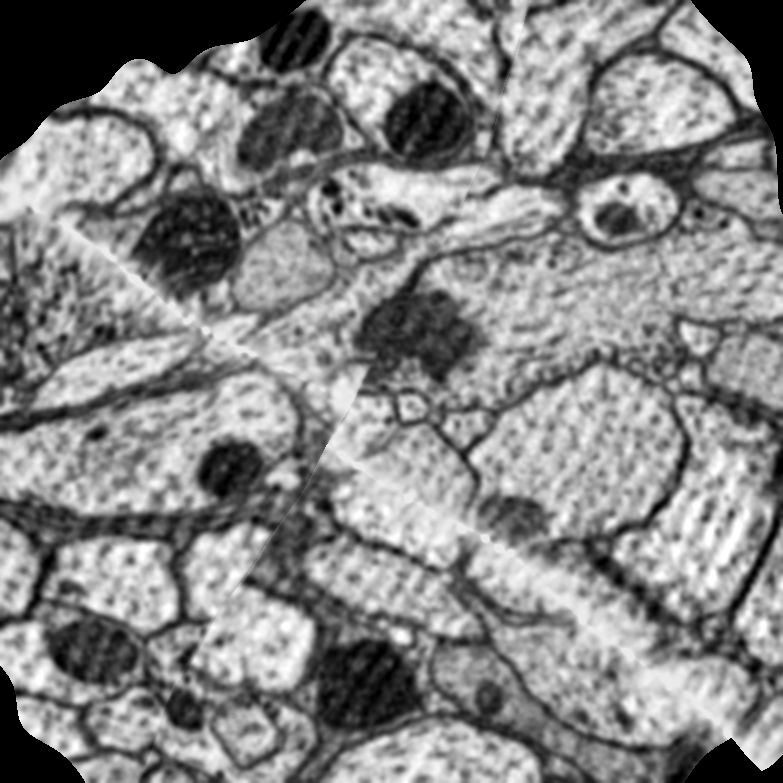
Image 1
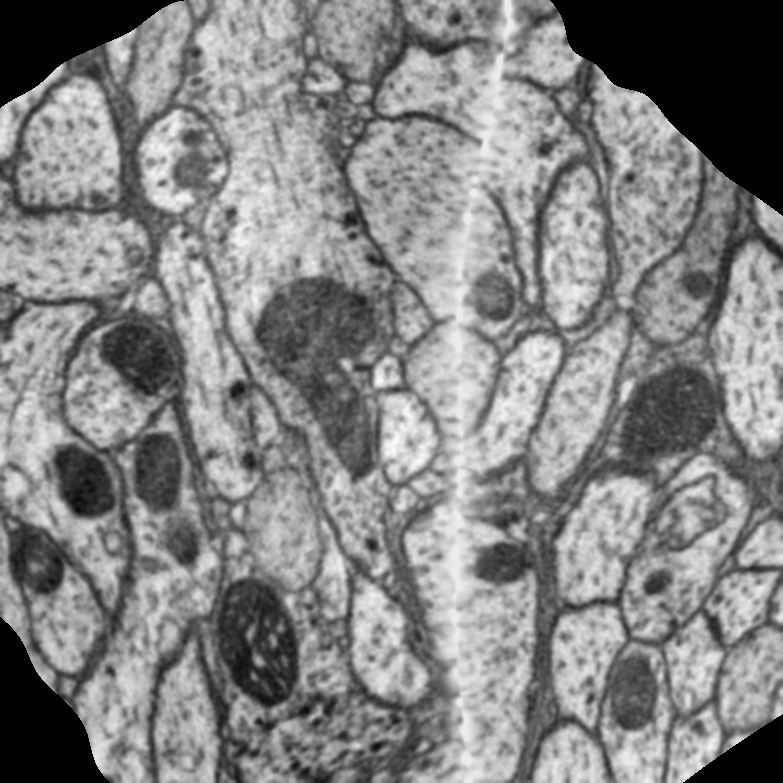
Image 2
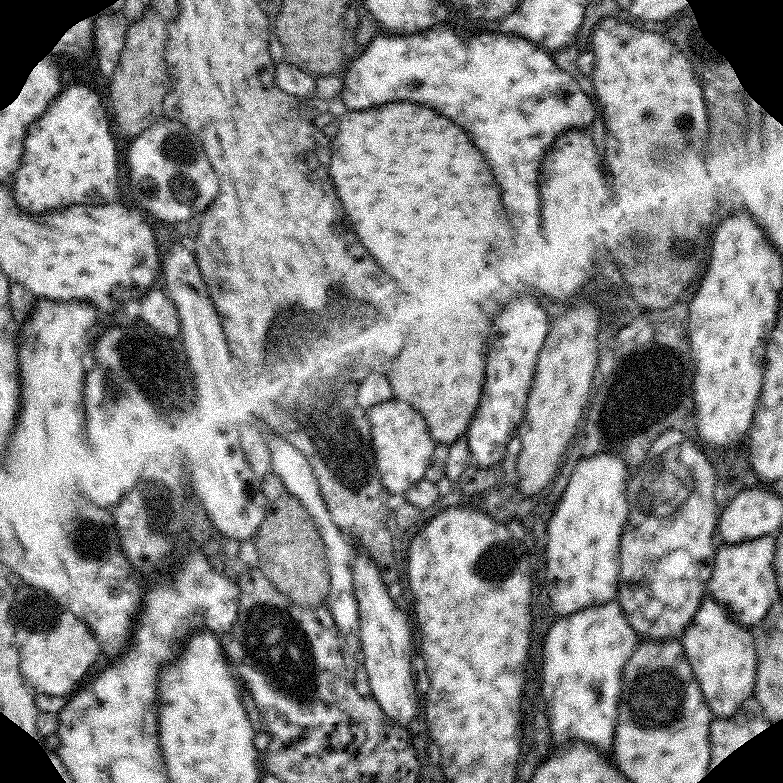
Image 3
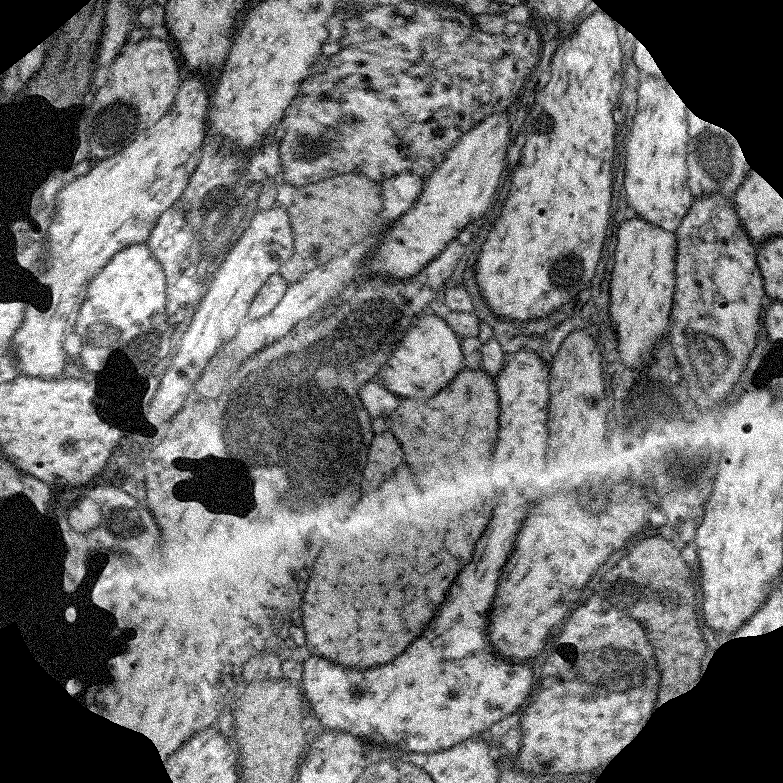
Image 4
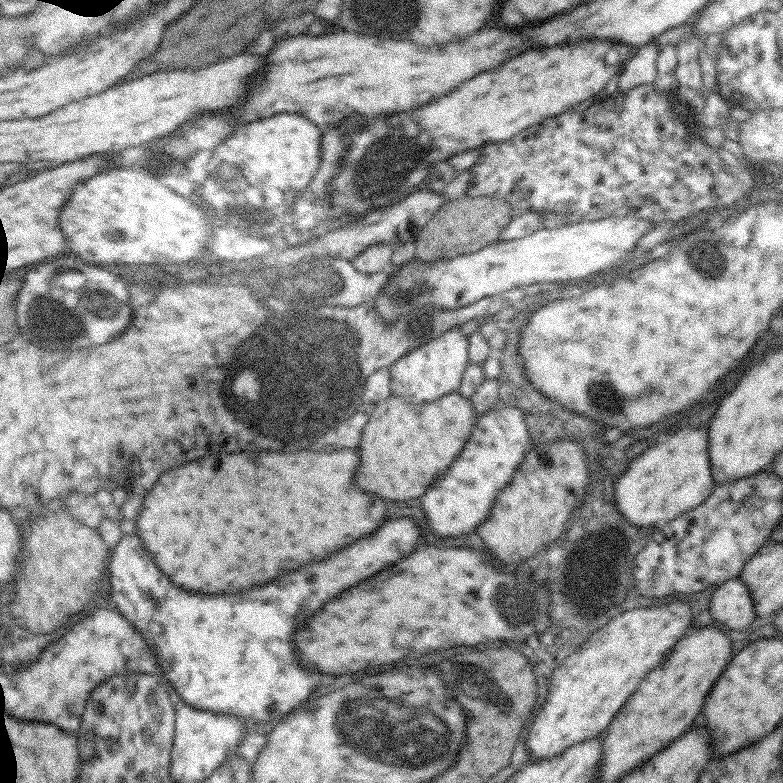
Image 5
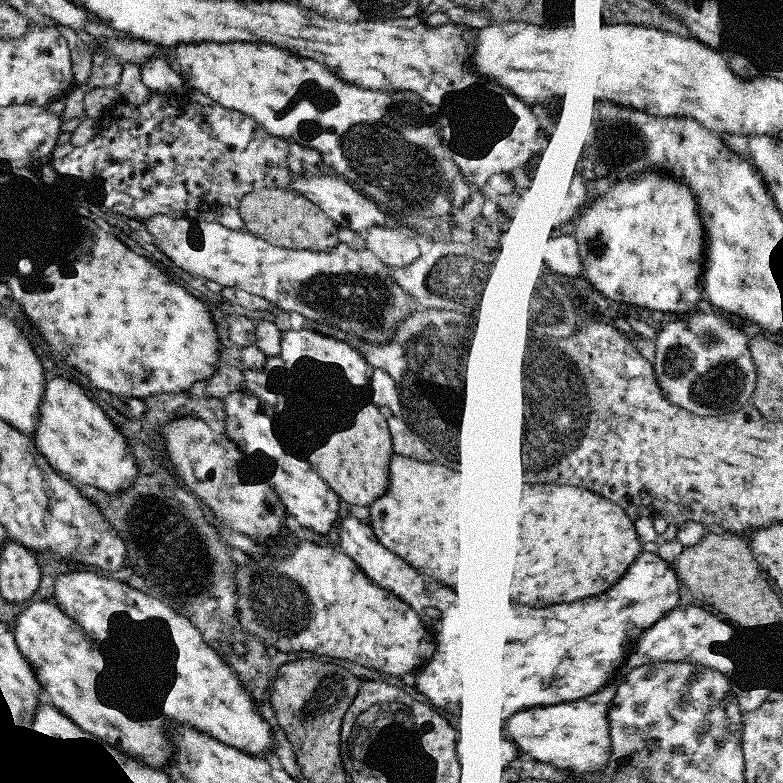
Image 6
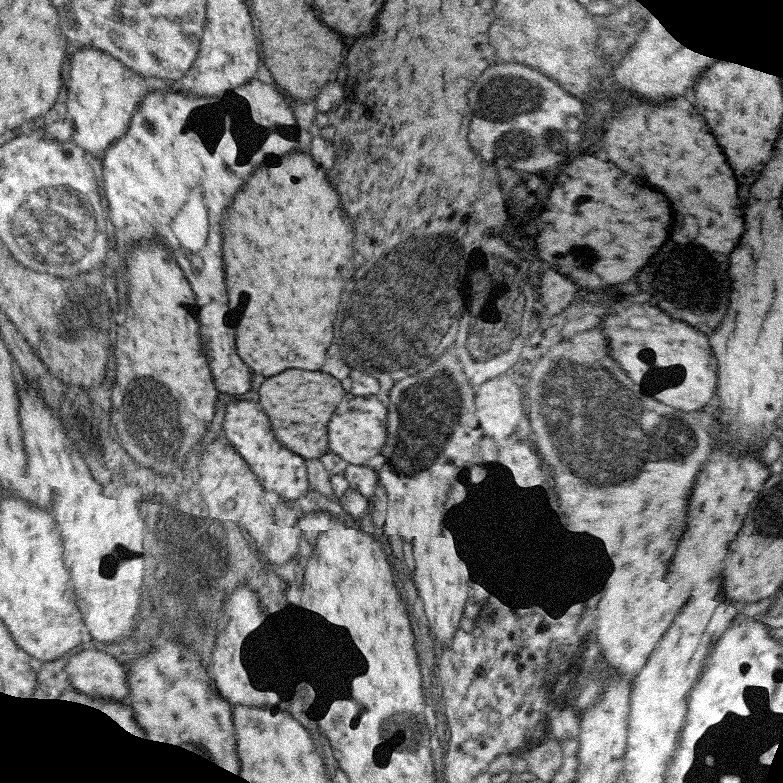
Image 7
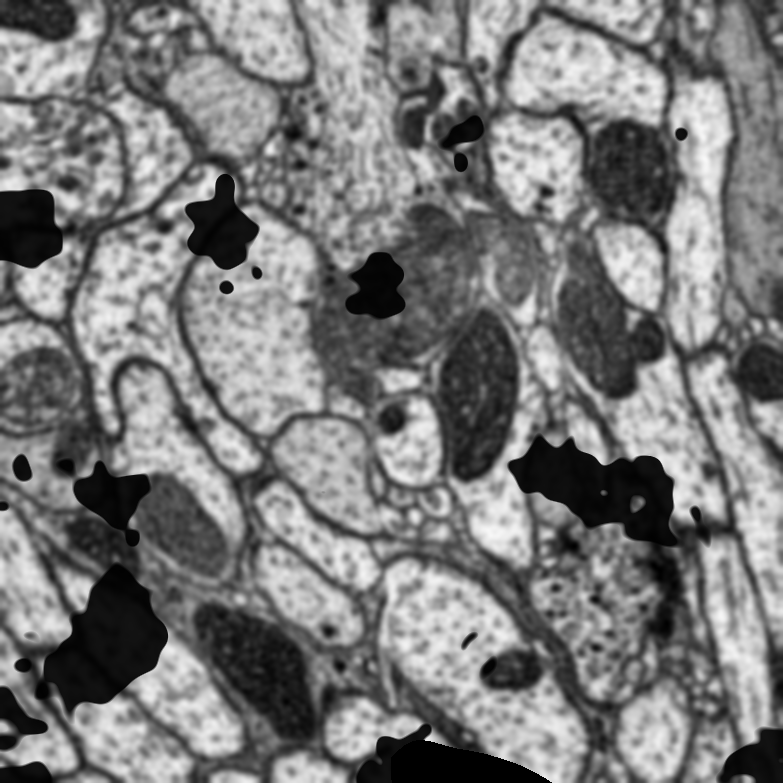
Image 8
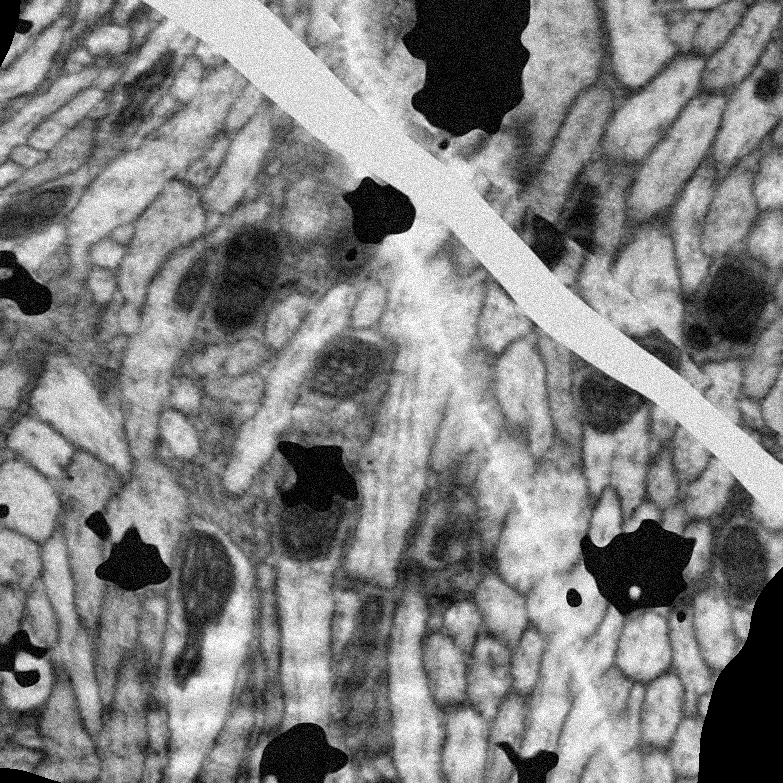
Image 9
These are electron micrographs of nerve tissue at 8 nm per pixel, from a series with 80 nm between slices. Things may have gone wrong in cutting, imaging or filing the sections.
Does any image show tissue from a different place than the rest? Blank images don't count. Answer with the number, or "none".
9

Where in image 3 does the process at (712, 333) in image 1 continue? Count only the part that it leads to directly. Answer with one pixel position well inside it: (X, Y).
(289, 79)

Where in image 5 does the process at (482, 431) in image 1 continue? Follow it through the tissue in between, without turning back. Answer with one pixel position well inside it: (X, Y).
(348, 433)

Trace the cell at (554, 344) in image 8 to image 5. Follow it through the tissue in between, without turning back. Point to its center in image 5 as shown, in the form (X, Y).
(371, 260)

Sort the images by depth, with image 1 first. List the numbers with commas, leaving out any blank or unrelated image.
1, 2, 3, 4, 5, 6, 7, 8

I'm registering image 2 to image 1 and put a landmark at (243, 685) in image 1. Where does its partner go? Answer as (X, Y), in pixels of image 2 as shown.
(646, 517)

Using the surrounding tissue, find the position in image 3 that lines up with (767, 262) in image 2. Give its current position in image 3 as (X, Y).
(749, 223)

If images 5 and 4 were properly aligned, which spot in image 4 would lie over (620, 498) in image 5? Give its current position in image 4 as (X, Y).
(630, 317)

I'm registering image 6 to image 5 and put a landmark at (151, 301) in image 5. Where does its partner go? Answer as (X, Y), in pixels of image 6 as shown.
(642, 350)

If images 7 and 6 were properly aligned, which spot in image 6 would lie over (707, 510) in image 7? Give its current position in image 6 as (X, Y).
(347, 58)

